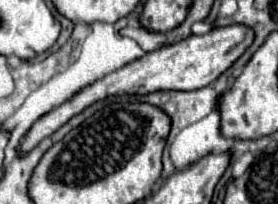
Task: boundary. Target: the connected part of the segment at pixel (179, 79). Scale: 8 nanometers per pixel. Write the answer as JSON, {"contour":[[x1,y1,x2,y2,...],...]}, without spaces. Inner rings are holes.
{"contour":[[224,26,224,28,212,28,210,32,202,36,188,36,186,40,180,40,172,46,164,46,160,50,148,52,142,58,106,74,104,78,96,80,94,84,88,84,84,90,76,92,70,100,54,108,52,112,38,118,30,130,22,136,18,144,18,154,26,156,32,148,36,148,44,138,52,136,60,126,64,126,72,116,84,112,88,106,92,106,98,100,104,100,108,96,120,96,120,94,136,94,144,96,158,90,198,90,208,84,212,84,224,70,232,66,232,62,252,44,252,30,246,26]]}

